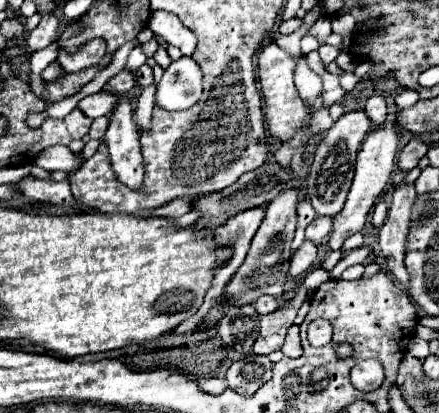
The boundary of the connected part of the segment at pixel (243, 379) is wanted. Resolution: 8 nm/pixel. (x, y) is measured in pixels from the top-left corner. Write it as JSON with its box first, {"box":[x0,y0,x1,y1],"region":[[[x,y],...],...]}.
{"box":[227,356,271,396],"region":[[[243,356],[227,370],[227,386],[241,396],[253,396],[267,380],[271,380],[271,366],[267,356]]]}

